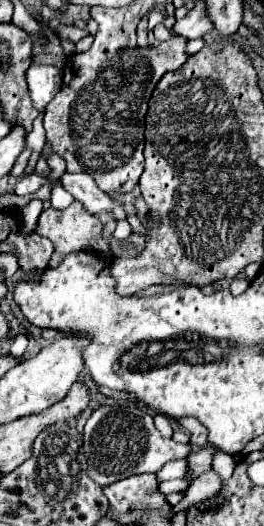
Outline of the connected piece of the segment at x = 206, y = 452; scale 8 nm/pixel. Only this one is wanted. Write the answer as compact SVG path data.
M206 445L204 449L198 449L194 451L190 457L188 457L188 465L190 469L194 471L194 477L202 475L204 471L212 469L212 455L216 453L216 449L212 445Z

